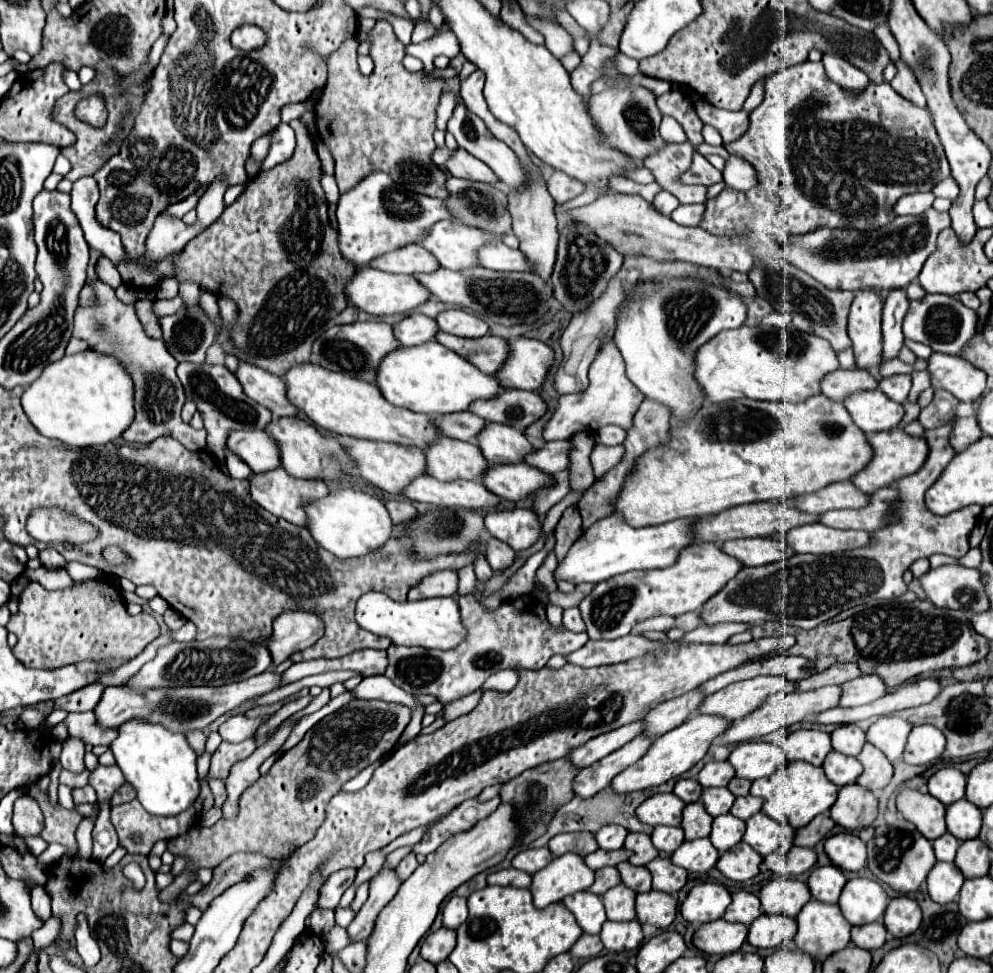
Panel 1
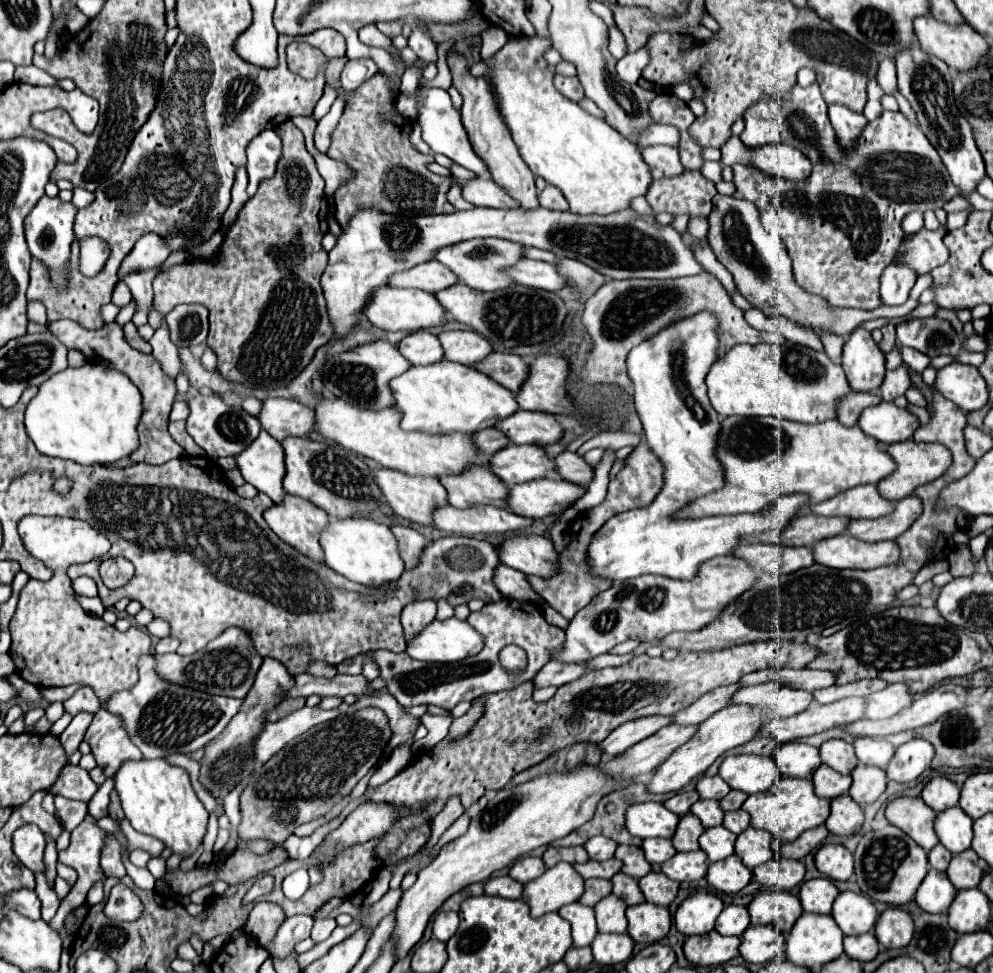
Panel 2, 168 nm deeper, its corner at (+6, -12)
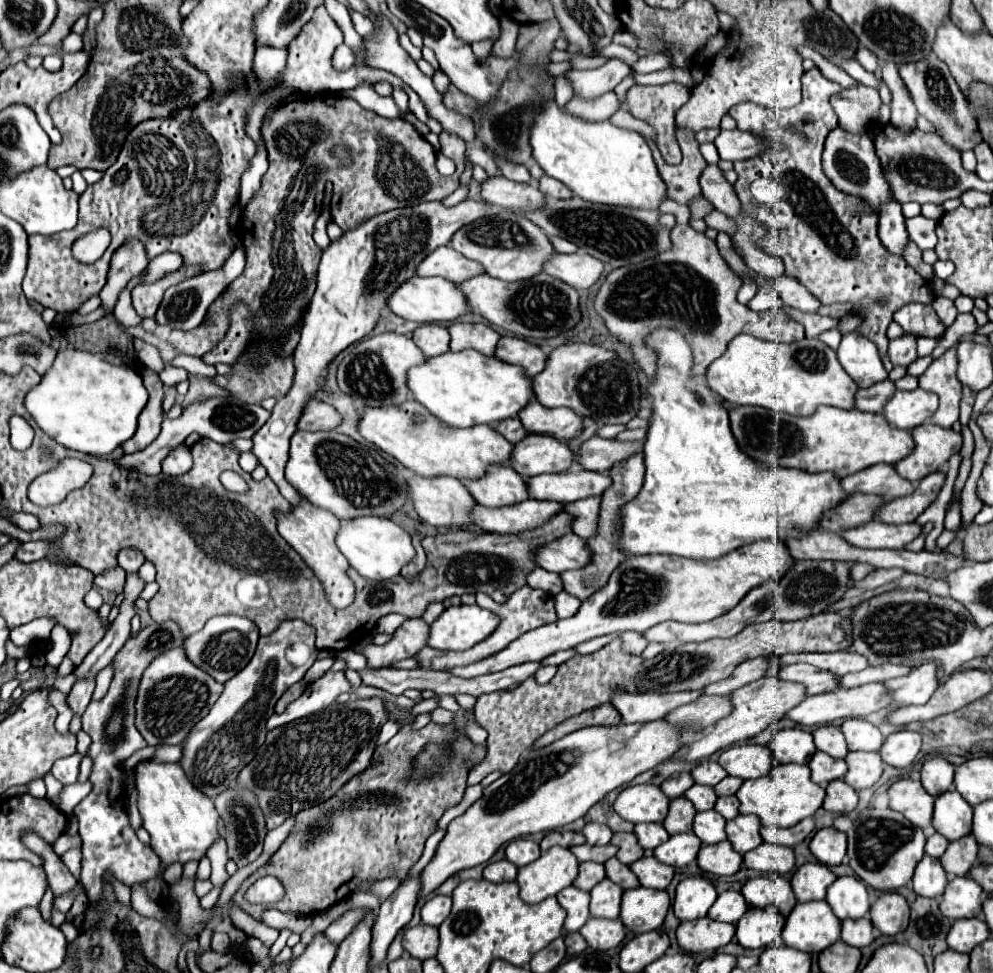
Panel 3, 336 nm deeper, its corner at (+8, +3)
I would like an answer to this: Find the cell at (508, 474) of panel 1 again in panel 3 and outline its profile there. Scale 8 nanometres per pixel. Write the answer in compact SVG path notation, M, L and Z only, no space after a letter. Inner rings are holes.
M565 471L543 473L527 481L527 493L531 499L571 503L591 495L601 495L611 485L611 477L595 471Z

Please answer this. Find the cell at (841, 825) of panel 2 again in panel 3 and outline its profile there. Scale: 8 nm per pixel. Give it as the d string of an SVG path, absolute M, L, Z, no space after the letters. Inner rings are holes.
M835 779L827 785L827 797L823 801L823 809L839 815L847 815L857 807L857 791L849 787L843 779Z

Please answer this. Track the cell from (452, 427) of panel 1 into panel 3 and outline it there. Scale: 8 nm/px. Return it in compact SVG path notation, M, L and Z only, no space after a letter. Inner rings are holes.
M517 417L513 419L507 419L507 421L499 421L493 425L497 433L501 433L509 443L515 443L515 441L521 441L521 437L527 435L527 431L523 429L521 421Z

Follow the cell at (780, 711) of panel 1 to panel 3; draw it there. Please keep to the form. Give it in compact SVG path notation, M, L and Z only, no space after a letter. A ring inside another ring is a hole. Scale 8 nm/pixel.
M867 683L861 687L853 687L853 689L843 689L839 687L839 691L829 691L823 695L811 695L805 697L795 709L791 709L785 717L799 723L799 725L827 725L835 719L847 719L847 717L865 717L873 711L879 711L883 707L887 707L891 703L891 699L887 697L885 689L881 683Z

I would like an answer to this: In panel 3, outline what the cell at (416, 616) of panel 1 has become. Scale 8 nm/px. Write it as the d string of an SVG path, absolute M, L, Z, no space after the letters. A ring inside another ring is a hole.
M479 605L447 607L433 621L427 645L441 651L465 651L489 637L497 623L499 617Z

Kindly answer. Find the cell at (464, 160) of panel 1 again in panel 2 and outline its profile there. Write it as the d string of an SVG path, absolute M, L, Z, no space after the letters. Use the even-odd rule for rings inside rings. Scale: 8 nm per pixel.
M475 178L463 184L463 198L475 206L483 208L519 208L517 200L513 200L501 186L497 186L491 178Z

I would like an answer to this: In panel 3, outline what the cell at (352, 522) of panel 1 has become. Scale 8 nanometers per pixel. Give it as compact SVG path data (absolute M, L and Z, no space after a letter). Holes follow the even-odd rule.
M355 517L341 521L337 539L339 551L347 557L349 565L365 579L385 581L399 575L401 567L415 557L415 549L411 545L411 535L397 523L387 517Z

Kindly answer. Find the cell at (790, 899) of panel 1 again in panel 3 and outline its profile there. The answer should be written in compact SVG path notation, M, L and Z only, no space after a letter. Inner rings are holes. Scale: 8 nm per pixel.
M757 877L747 881L741 893L749 907L769 907L775 899L775 885L769 877Z

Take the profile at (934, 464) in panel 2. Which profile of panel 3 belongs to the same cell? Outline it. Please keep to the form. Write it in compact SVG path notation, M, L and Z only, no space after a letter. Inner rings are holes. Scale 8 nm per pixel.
M923 423L911 429L915 447L913 451L895 463L899 477L915 483L921 481L927 473L941 469L947 459L961 449L961 433L953 429L943 429L933 423Z

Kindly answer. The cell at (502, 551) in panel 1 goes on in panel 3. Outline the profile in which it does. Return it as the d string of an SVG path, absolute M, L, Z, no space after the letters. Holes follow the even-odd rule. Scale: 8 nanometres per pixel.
M535 567L527 575L527 585L533 587L533 589L541 589L541 591L545 591L549 595L557 595L563 589L561 581L559 581L559 575L551 573L551 571L545 571L541 567Z

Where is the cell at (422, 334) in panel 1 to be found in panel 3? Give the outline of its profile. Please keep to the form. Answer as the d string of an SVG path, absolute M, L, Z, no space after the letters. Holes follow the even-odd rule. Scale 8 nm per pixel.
M423 323L413 331L415 345L423 351L425 357L435 357L449 351L449 333L445 325Z

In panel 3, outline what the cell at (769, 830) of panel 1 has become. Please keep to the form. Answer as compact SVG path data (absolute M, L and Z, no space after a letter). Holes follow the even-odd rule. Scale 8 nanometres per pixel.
M739 815L731 821L727 821L727 827L725 827L727 839L741 855L745 855L747 851L751 851L763 843L759 829L761 829L761 821L757 815Z

